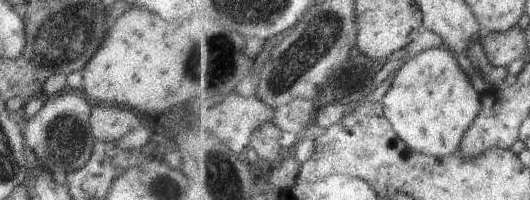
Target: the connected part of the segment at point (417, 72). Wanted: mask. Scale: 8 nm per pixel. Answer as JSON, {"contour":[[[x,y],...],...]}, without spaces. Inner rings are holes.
{"contour":[[[436,47],[410,57],[395,73],[390,89],[381,100],[386,117],[409,150],[435,158],[448,157],[462,145],[463,137],[482,109],[481,94],[471,86],[469,78],[453,58],[451,50]]]}

